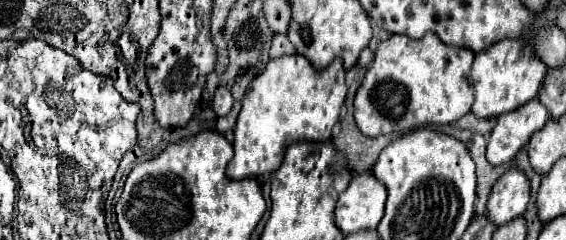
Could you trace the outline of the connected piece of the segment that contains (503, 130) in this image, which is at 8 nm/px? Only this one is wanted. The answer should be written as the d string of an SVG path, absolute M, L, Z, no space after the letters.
M531 99L515 111L499 115L493 133L487 143L487 161L491 165L507 163L515 153L529 141L529 137L539 131L549 119L549 111L541 101Z

